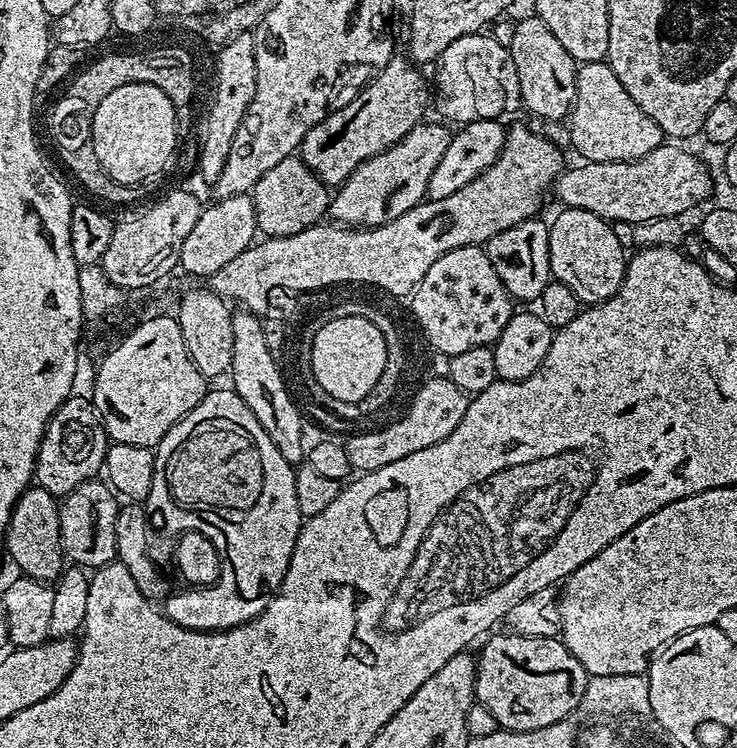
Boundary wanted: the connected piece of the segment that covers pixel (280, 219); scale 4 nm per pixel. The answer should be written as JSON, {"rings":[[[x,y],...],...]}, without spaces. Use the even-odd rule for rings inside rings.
{"rings":[[[295,155],[287,156],[268,170],[250,195],[255,206],[257,231],[265,237],[288,237],[319,223],[329,213],[332,197],[324,181]]]}

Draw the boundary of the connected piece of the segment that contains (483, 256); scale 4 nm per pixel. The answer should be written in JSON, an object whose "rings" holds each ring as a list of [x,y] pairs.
{"rings":[[[481,245],[462,246],[442,254],[426,278],[418,282],[415,292],[411,293],[410,314],[421,320],[431,336],[427,347],[434,353],[441,352],[444,358],[470,350],[474,346],[491,346],[496,343],[506,322],[510,322],[514,311],[514,301],[502,286],[487,251]]]}

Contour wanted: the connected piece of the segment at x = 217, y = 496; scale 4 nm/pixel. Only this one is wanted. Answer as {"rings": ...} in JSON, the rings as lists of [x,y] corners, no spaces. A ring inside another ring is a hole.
{"rings":[[[228,386],[225,388],[213,387],[206,393],[202,402],[198,402],[198,406],[194,406],[194,410],[190,410],[190,414],[186,414],[160,439],[160,443],[154,449],[154,455],[156,457],[154,482],[150,486],[150,494],[146,501],[151,523],[155,527],[156,524],[160,528],[168,527],[170,531],[176,532],[175,534],[201,532],[203,536],[210,538],[214,550],[220,555],[220,573],[216,583],[207,586],[188,586],[185,587],[185,592],[174,593],[165,604],[162,604],[164,615],[169,616],[174,622],[178,622],[178,626],[199,632],[225,632],[227,628],[237,628],[250,622],[258,614],[262,614],[262,610],[268,608],[272,597],[279,592],[280,583],[290,564],[290,554],[294,554],[294,546],[298,542],[302,517],[298,510],[298,494],[294,494],[296,468],[288,464],[286,458],[282,458],[282,454],[278,454],[278,446],[274,446],[274,442],[270,442],[270,434],[266,434],[266,430],[262,430],[258,418],[254,418],[254,414],[250,410],[250,406],[246,406],[246,402],[242,402],[242,398],[238,398],[236,391]]]}

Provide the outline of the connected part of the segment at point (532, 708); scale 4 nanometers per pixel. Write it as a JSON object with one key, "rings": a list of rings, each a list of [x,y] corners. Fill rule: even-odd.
{"rings":[[[511,630],[496,635],[489,635],[483,641],[484,649],[476,656],[476,699],[494,714],[497,725],[510,732],[525,732],[569,719],[579,709],[590,677],[564,641],[555,636],[520,636]]]}

